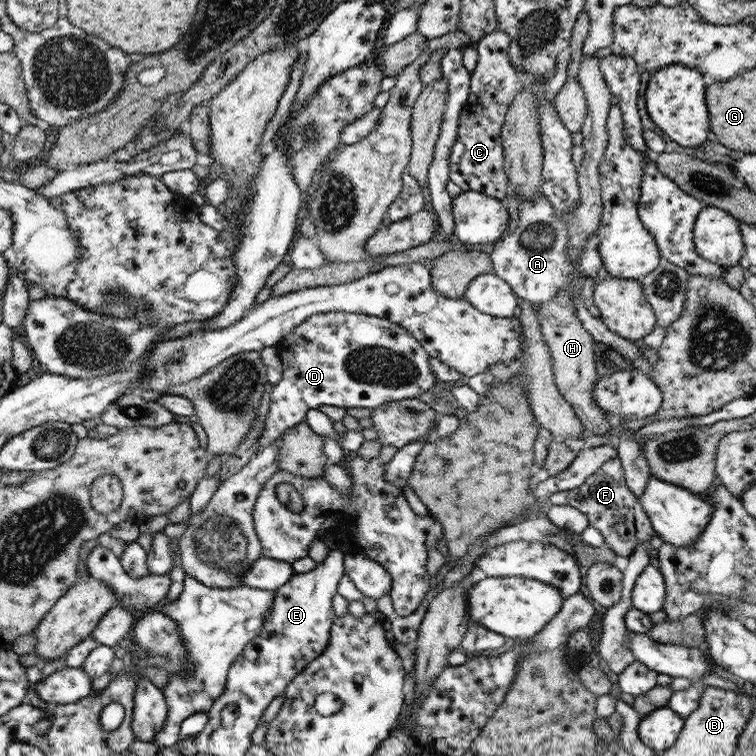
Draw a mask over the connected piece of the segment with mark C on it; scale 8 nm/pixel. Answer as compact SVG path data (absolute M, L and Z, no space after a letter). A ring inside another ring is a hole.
M495 31L486 34L475 46L478 53L476 69L470 78L470 96L464 104L458 120L458 137L450 152L449 180L463 192L474 190L492 198L503 199L508 192L508 175L504 170L504 151L501 142L502 123L514 95L523 87L529 87L539 78L535 74L519 72L509 58L509 35Z

